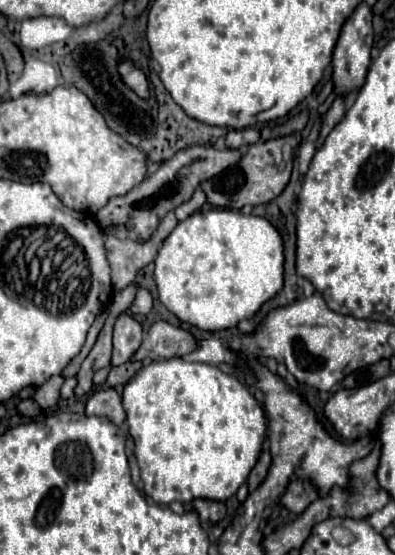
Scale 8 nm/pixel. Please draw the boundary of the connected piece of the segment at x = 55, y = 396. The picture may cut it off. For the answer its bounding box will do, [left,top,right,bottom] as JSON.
[32,375,65,410]

